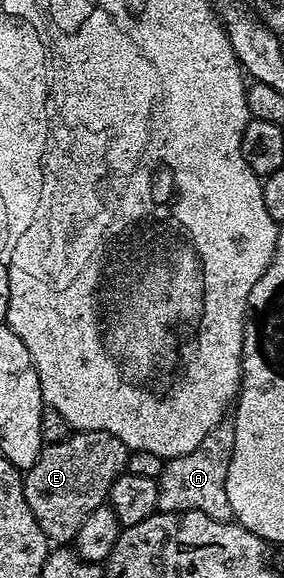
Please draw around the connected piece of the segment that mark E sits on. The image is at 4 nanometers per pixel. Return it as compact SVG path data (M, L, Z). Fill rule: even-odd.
M76 431L75 433L69 434L67 439L41 446L38 461L34 461L34 465L23 476L23 481L24 492L26 493L26 505L30 505L30 513L34 513L34 517L38 521L42 533L49 541L56 545L68 545L75 540L78 529L82 529L82 521L86 521L86 517L90 517L90 513L94 513L94 509L105 506L110 485L119 475L125 474L129 454L128 447L122 441L118 441L118 437L114 437L105 431Z

